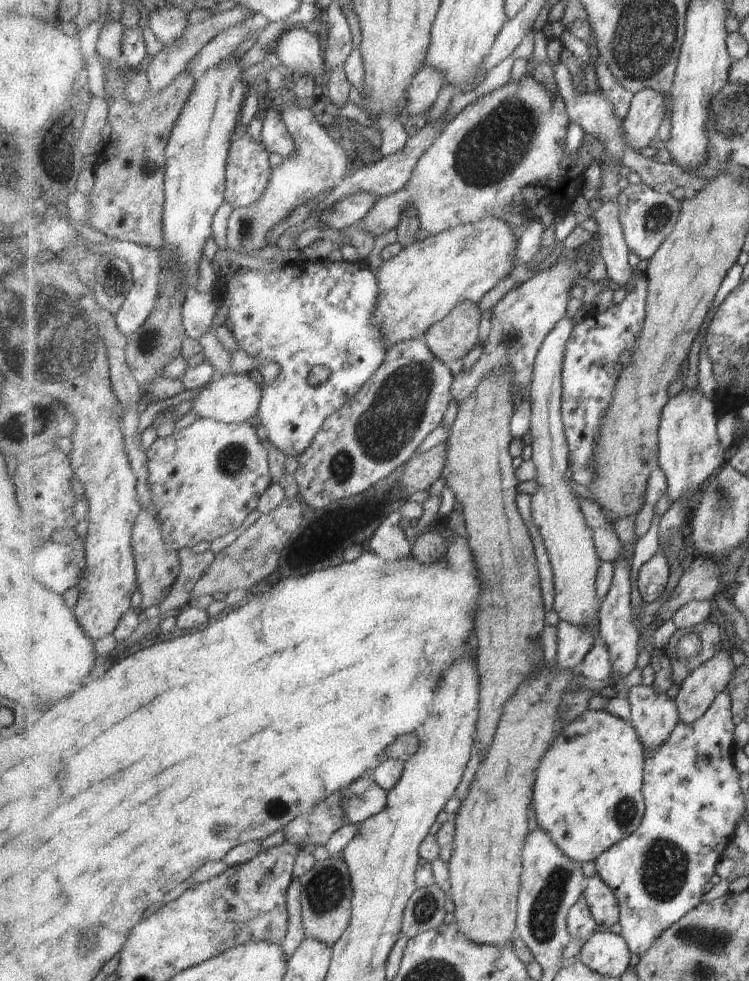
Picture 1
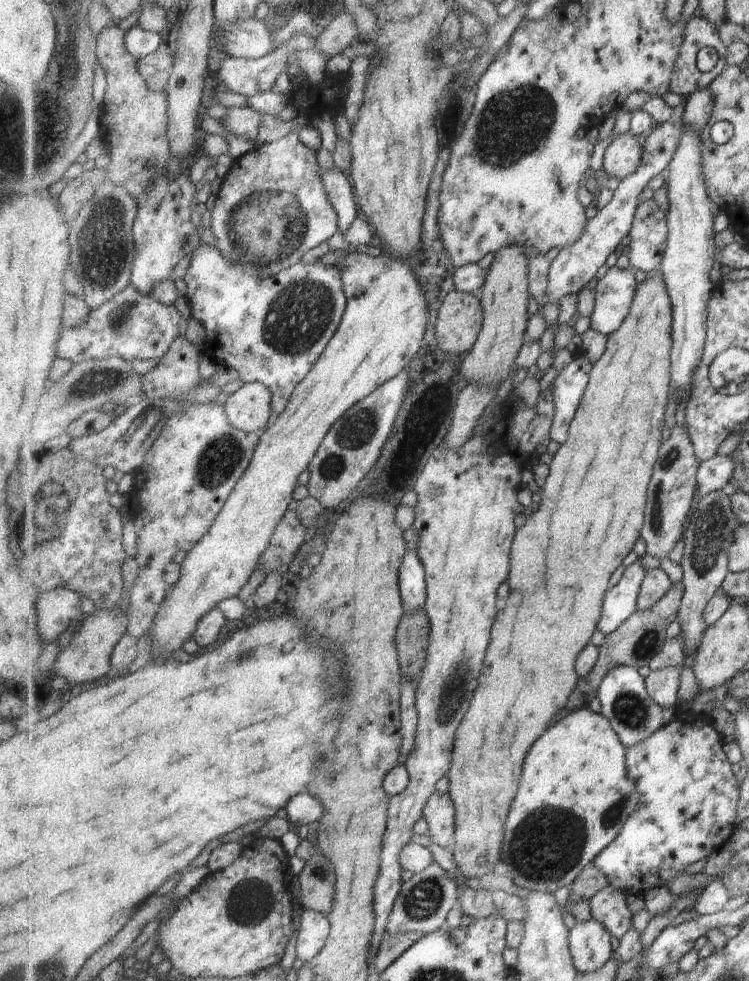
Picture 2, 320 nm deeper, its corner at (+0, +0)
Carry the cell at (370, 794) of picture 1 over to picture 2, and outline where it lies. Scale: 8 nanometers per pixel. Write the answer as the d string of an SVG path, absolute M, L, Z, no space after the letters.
M301 794L293 797L285 805L282 815L293 824L294 827L306 824L314 828L323 816L324 806L312 794Z

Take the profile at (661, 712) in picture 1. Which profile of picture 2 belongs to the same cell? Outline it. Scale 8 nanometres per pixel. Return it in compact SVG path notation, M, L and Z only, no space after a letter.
M681 665L668 666L650 671L644 678L649 694L655 699L655 702L670 709L679 704L678 694L683 669Z

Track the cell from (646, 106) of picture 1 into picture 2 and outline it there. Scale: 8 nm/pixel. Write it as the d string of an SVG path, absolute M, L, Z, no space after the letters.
M629 131L617 136L609 144L603 156L603 171L610 177L625 180L637 172L643 160L643 144L639 146L637 135Z

